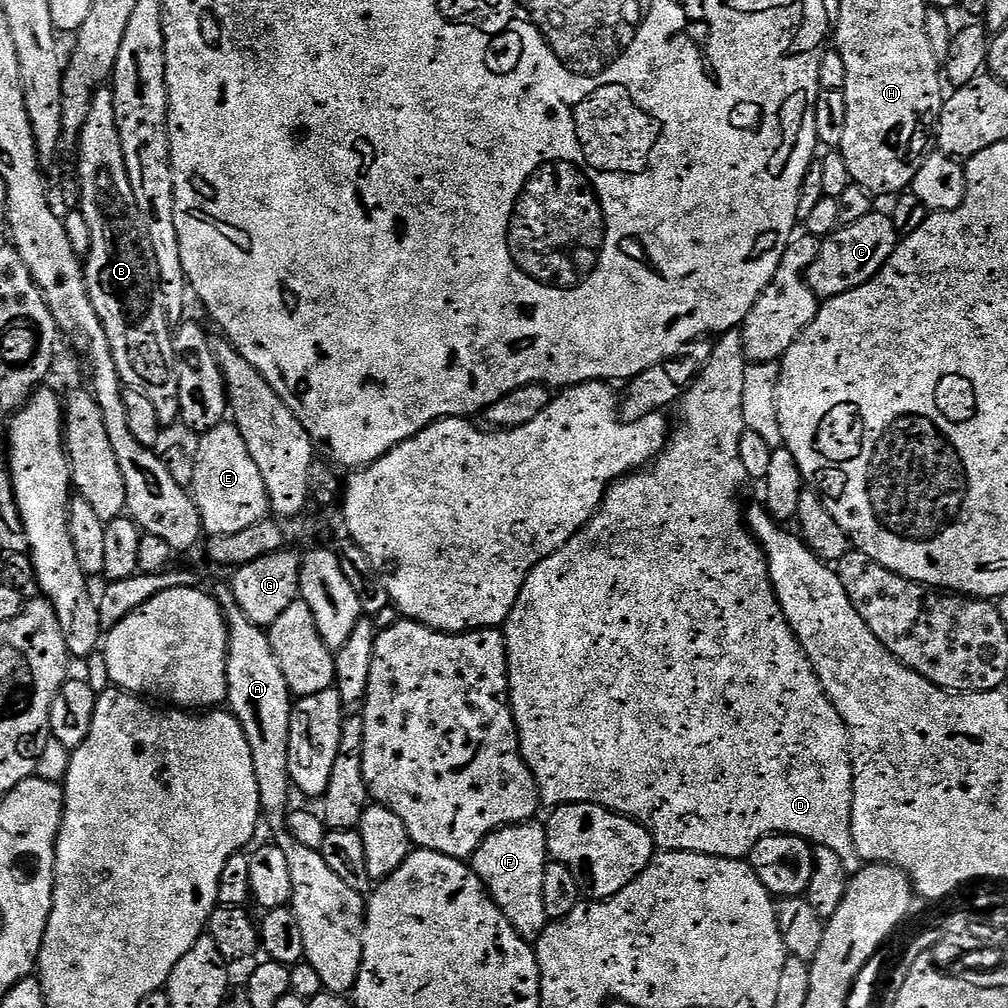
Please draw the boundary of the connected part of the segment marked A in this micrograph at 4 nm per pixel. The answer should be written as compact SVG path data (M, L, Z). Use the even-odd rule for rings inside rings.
M224 590L224 593L219 593L218 599L221 608L226 610L228 621L228 699L226 704L242 726L246 734L246 742L250 742L250 754L254 758L254 774L260 791L260 811L266 817L266 824L269 824L276 832L281 831L274 836L274 842L280 847L282 854L286 854L286 862L290 862L292 882L290 906L298 914L298 922L302 925L302 938L306 941L304 960L310 966L314 966L314 970L318 970L327 991L348 994L355 989L356 979L364 961L366 900L361 893L350 890L350 886L346 886L346 882L342 882L342 878L338 878L338 874L334 874L334 870L326 866L326 858L322 858L319 850L310 846L302 846L302 842L298 842L291 832L285 830L286 813L290 808L288 792L293 791L290 778L290 714L294 697L282 674L282 666L270 646L267 631L247 617L247 614L233 601L231 591Z

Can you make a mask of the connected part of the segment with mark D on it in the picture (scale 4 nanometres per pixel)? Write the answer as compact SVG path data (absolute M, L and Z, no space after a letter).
M733 330L733 331L730 331L730 332L726 332L726 333L723 333L723 335L721 335L721 336L720 336L720 337L719 337L719 339L717 339L717 340L720 340L720 341L718 341L718 342L717 342L717 344L715 344L715 343L713 343L713 344L712 344L712 345L711 345L711 349L712 349L712 353L711 353L711 354L710 354L710 358L709 358L709 359L708 359L708 360L707 360L707 361L706 361L706 363L704 363L704 369L703 369L703 370L702 370L702 371L701 371L701 372L700 372L700 377L699 377L699 378L698 378L698 379L696 379L696 381L695 381L695 382L693 382L693 383L692 383L692 386L691 386L691 388L689 388L689 389L688 389L688 391L687 391L687 392L685 392L685 393L684 393L684 398L683 398L683 401L682 401L682 403L681 403L681 404L680 404L680 405L679 405L679 408L680 408L680 407L681 407L681 408L680 408L680 428L681 428L681 430L682 430L682 431L684 431L684 432L680 432L680 433L678 433L678 434L677 434L677 436L676 436L676 433L675 433L675 435L673 435L673 436L672 436L672 437L671 437L671 439L669 439L669 441L668 441L668 443L667 443L667 444L665 444L665 446L664 446L664 450L663 450L663 452L661 452L661 453L660 453L660 455L659 455L659 456L657 456L657 457L656 457L656 459L655 459L655 460L653 460L653 461L652 461L652 463L651 463L651 464L649 464L649 465L647 465L647 467L645 467L645 468L644 468L644 469L643 469L643 470L641 470L641 471L639 471L639 472L634 472L634 473L631 473L631 474L629 474L629 475L627 475L627 476L624 476L624 477L623 477L623 478L621 478L621 480L617 480L617 481L616 481L616 483L615 483L615 484L613 484L613 485L612 485L612 487L611 487L611 488L609 488L609 489L608 489L608 492L607 492L607 494L605 494L605 496L604 496L604 501L602 501L602 502L601 502L601 504L600 504L600 509L599 509L599 510L598 510L598 511L596 511L596 512L595 512L595 513L594 513L594 514L593 514L593 516L592 516L592 521L591 521L591 522L590 522L590 523L588 523L588 525L587 525L587 526L586 526L586 527L584 527L584 529L583 529L583 530L581 530L581 531L580 531L580 532L579 532L579 533L578 533L578 534L574 534L574 538L570 538L570 542L566 542L566 546L562 546L562 547L561 547L561 548L560 548L560 549L559 549L559 550L558 550L558 551L556 551L556 552L555 552L555 553L554 553L554 554L550 554L550 555L549 555L549 556L547 556L547 557L546 557L546 559L545 559L545 560L543 560L543 561L542 561L542 562L538 562L538 566L534 566L534 570L530 570L530 574L529 574L529 575L528 575L528 577L527 577L527 578L526 578L526 582L525 582L525 583L524 583L524 585L523 585L523 586L522 586L522 590L521 590L521 591L520 591L520 593L519 593L519 594L518 594L518 602L514 602L514 610L513 610L513 611L512 611L512 612L511 612L511 614L510 614L510 615L509 615L509 616L508 616L508 621L506 621L506 623L504 623L504 625L503 625L503 626L502 626L502 631L503 631L503 633L504 633L504 645L505 645L505 646L506 646L506 650L507 650L507 651L508 651L508 699L509 699L509 700L511 700L511 701L512 701L512 713L513 713L513 714L514 714L514 718L515 718L515 719L516 719L516 729L517 729L517 730L518 730L518 734L519 734L519 735L520 735L520 753L521 753L521 754L522 754L522 755L524 755L524 761L526 761L526 763L528 763L528 765L529 765L529 766L530 766L530 770L531 770L531 771L532 771L532 773L533 773L533 774L534 774L534 778L535 778L535 779L536 779L536 781L537 781L537 782L538 782L538 790L539 790L539 791L540 791L540 799L541 799L541 801L543 801L543 803L544 803L544 804L545 804L545 805L548 805L548 806L559 806L559 805L561 805L561 804L601 804L601 805L602 805L602 807L604 807L604 808L608 808L608 809L610 809L610 810L611 810L611 812L619 812L619 813L620 813L620 815L622 815L622 816L631 816L631 817L632 817L632 819L633 819L633 820L637 820L637 822L639 822L639 823L640 823L640 824L641 824L641 826L643 826L643 828L645 828L645 829L646 829L646 830L647 830L647 832L648 832L648 833L649 833L649 834L651 834L651 835L652 835L652 843L653 843L653 845L655 845L655 847L656 847L656 848L657 848L657 849L660 849L660 850L663 850L663 851L666 851L666 852L697 852L697 853L698 853L698 854L710 854L710 855L711 855L711 856L721 856L721 857L722 857L722 858L734 858L734 859L735 859L735 860L743 860L743 859L745 859L745 858L747 858L747 856L748 856L748 855L749 855L749 854L750 854L750 850L754 850L754 842L758 842L758 841L759 841L759 840L761 840L761 839L762 839L762 838L766 838L766 837L767 837L767 836L769 836L769 835L770 835L770 834L771 834L771 832L785 832L785 833L786 833L786 834L794 834L794 835L795 835L795 836L801 836L801 837L802 837L802 839L803 839L803 840L806 840L806 841L809 841L809 842L811 842L811 843L812 843L812 844L813 844L813 845L815 845L815 847L816 847L816 848L829 848L829 849L830 849L830 850L834 850L834 854L838 854L838 858L842 858L842 866L843 866L843 867L844 867L844 869L846 869L846 871L847 871L847 872L848 872L848 875L849 875L849 877L851 877L851 876L853 876L853 875L854 875L854 874L858 874L858 873L859 873L859 872L860 872L860 870L861 870L861 867L862 867L862 861L861 861L861 858L860 858L860 855L859 855L859 854L858 854L858 850L857 850L857 849L856 849L856 847L855 847L855 846L854 846L854 834L853 834L853 833L852 833L852 744L851 744L851 742L849 742L849 741L848 741L848 731L847 731L847 730L846 730L846 726L845 726L845 725L844 725L844 723L843 723L843 722L842 722L842 718L841 718L841 717L840 717L840 715L839 715L839 714L838 714L838 710L834 710L834 706L833 706L833 705L832 705L832 703L831 703L831 702L830 702L830 698L829 698L829 697L828 697L828 696L827 696L827 694L826 694L826 693L824 693L824 687L823 687L823 686L822 686L822 685L820 685L820 683L819 683L819 682L818 682L818 678L817 678L817 677L816 677L816 675L815 675L815 674L814 674L814 670L813 670L813 669L812 669L812 667L811 667L811 666L810 666L810 662L809 662L809 661L808 661L808 659L807 659L807 658L806 658L806 654L805 654L805 653L804 653L804 651L803 651L803 650L802 650L802 646L801 646L801 645L800 645L800 643L799 643L799 642L798 642L798 638L797 638L797 637L796 637L796 635L795 635L795 634L794 634L794 630L793 630L793 629L792 629L792 627L791 627L791 626L790 626L790 622L786 622L786 614L785 614L785 613L784 613L784 611L783 611L783 610L782 610L782 606L781 606L781 605L780 605L780 602L779 602L779 600L778 600L778 598L777 598L777 597L776 597L776 590L775 590L775 588L774 588L774 586L773 586L773 585L772 585L772 579L771 579L771 578L770 578L770 574L769 574L769 573L768 573L768 559L767 559L767 558L765 558L765 557L764 557L764 552L763 552L763 551L762 551L762 549L760 549L760 543L758 543L758 541L756 541L756 537L755 537L755 536L753 536L753 535L752 535L752 533L751 533L751 531L750 531L750 529L749 529L749 527L748 527L748 525L747 525L747 523L746 523L746 512L745 512L745 509L744 509L744 508L743 508L743 507L742 507L742 508L741 508L741 509L740 509L740 491L742 491L742 490L743 490L743 488L744 488L744 484L745 484L745 485L747 485L747 484L748 484L748 483L749 483L749 478L748 478L748 475L747 475L747 474L746 474L746 470L745 470L745 469L744 469L744 467L743 467L743 466L742 466L742 458L738 458L738 442L739 442L739 441L740 441L740 439L741 439L741 438L742 438L742 434L743 434L743 433L744 433L744 431L745 431L745 430L746 430L746 429L745 429L745 426L744 426L744 422L743 422L743 416L742 416L742 388L743 388L743 386L744 386L744 385L745 385L745 375L746 375L746 370L747 370L747 368L748 368L748 365L749 365L749 363L750 363L750 361L749 361L749 359L748 359L748 357L747 357L747 356L745 356L745 355L744 355L744 337L743 337L743 335L741 335L741 333L740 333L740 332L739 332L739 331L736 331L736 330Z

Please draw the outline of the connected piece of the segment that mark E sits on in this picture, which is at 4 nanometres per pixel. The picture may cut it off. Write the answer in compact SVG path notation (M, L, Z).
M235 423L219 424L214 430L203 433L199 440L200 445L194 448L196 469L190 495L196 501L205 533L212 536L238 534L238 530L246 530L265 519L270 512L268 487Z

